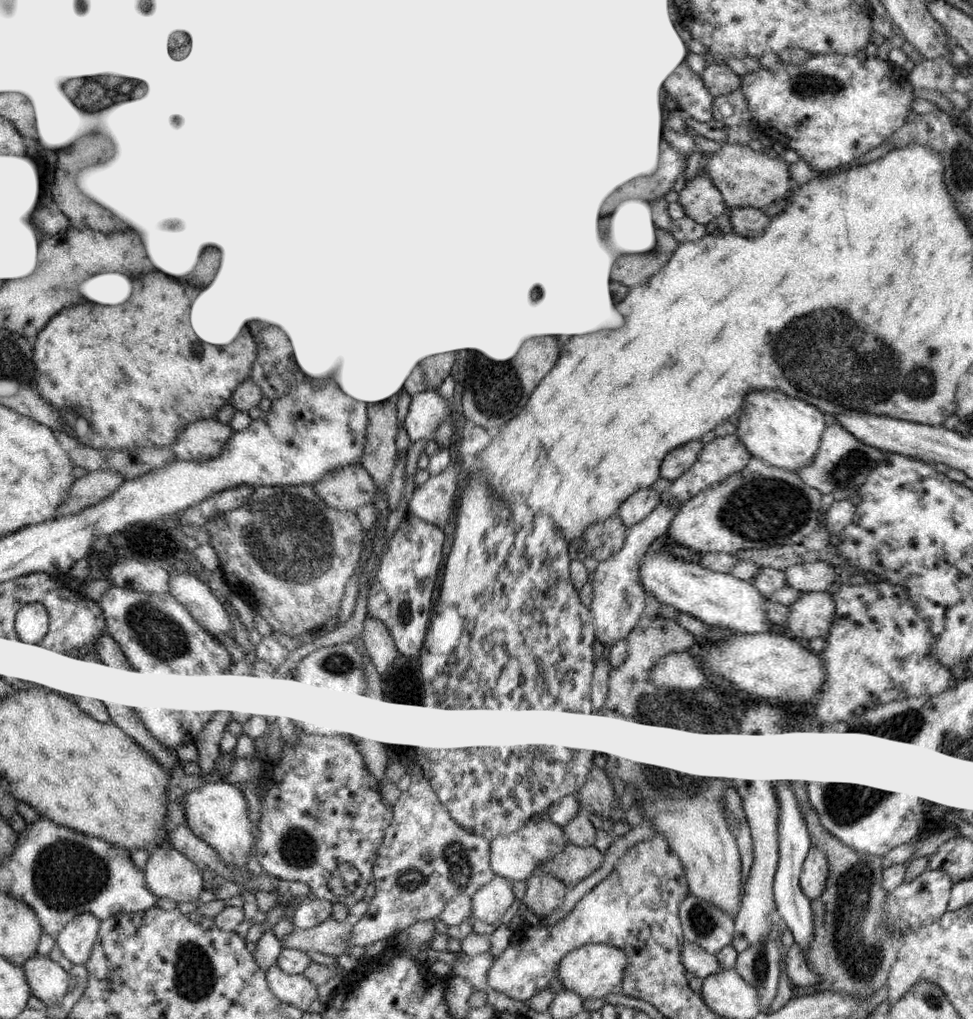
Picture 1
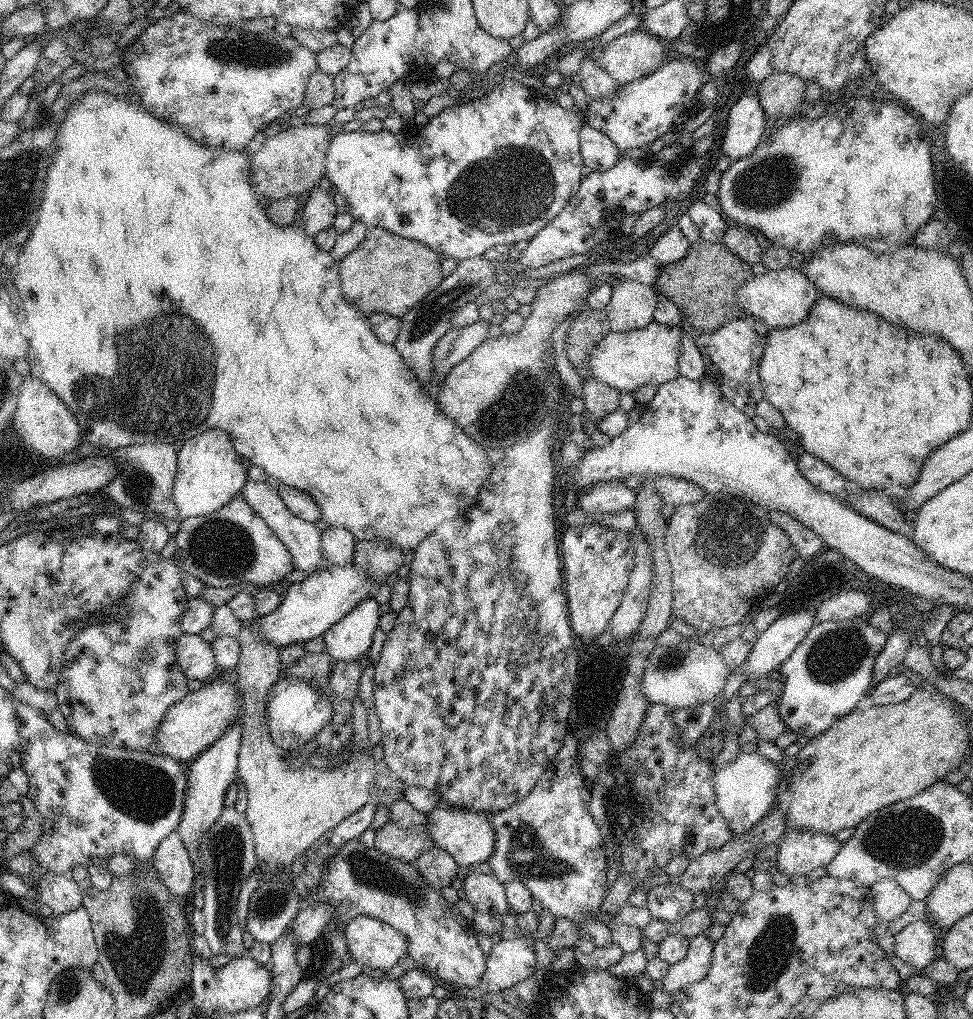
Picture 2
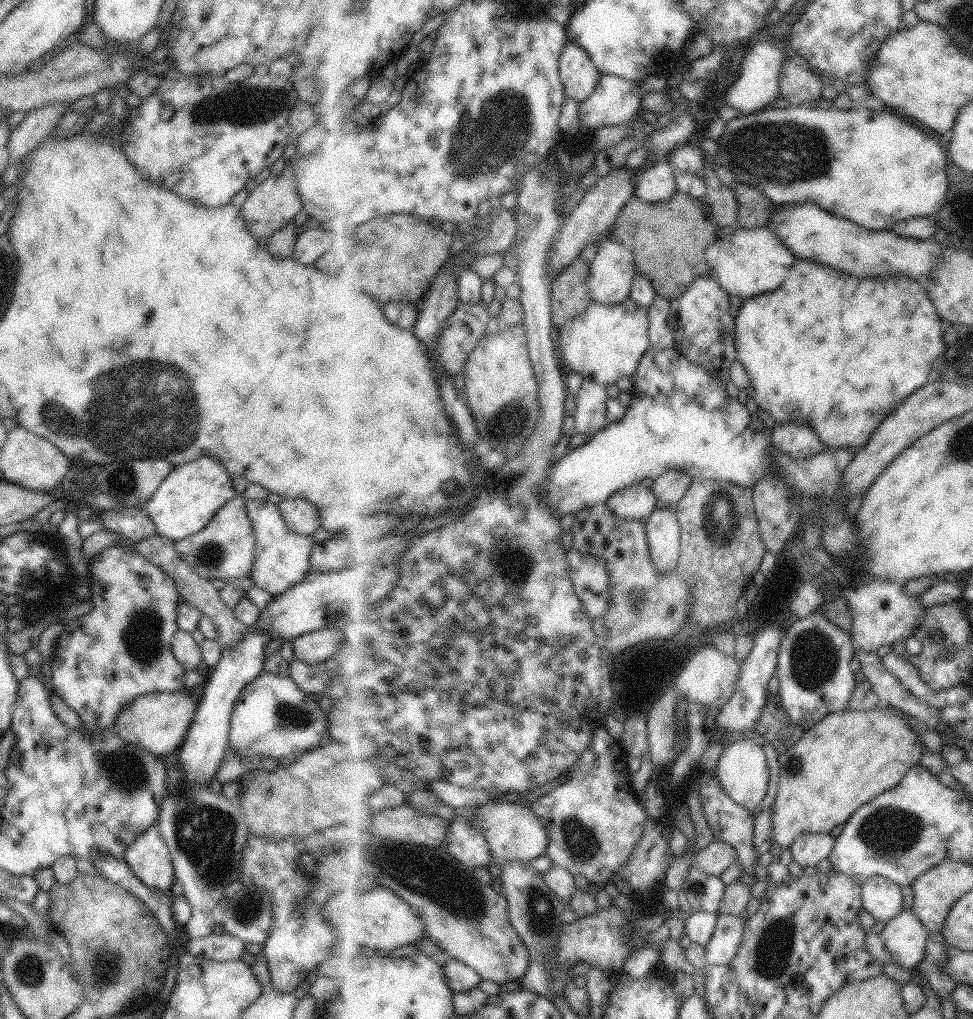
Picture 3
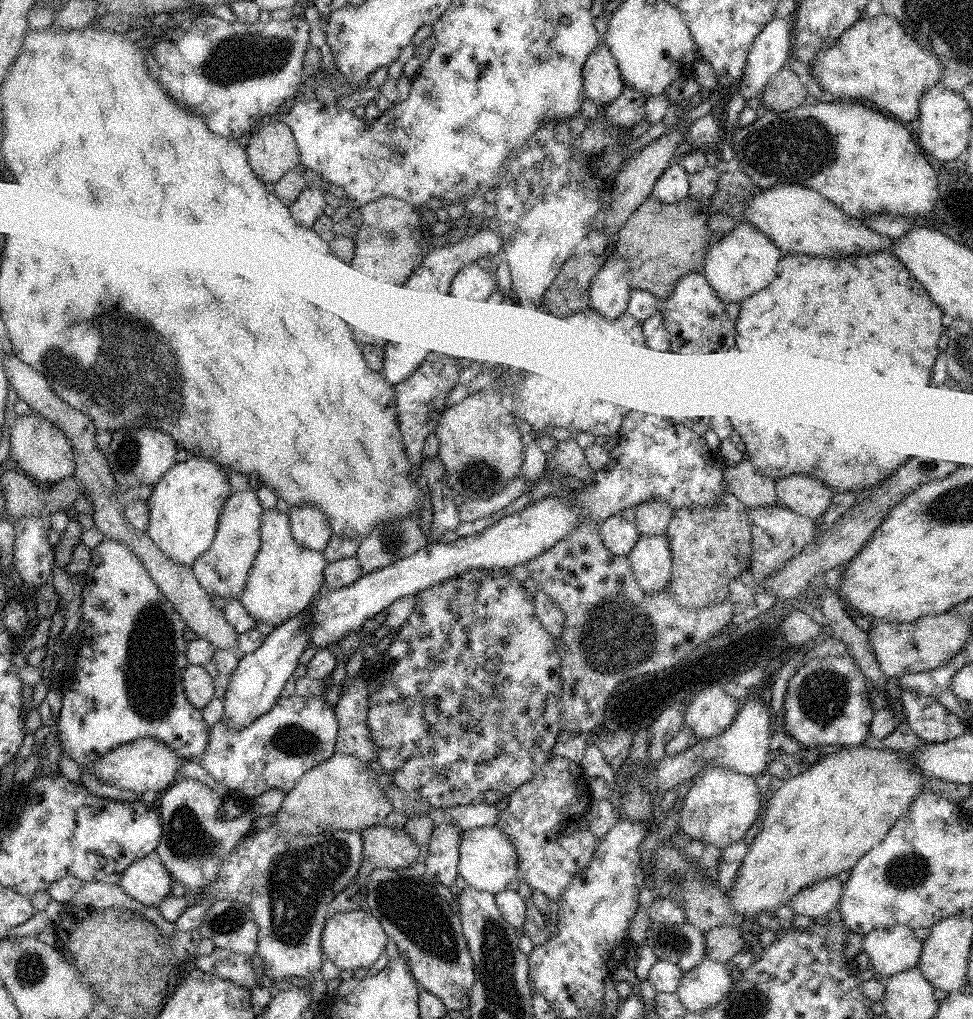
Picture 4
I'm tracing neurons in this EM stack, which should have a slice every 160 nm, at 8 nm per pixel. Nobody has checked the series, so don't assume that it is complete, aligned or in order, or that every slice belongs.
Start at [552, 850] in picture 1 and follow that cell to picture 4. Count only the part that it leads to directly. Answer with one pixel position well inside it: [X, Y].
[489, 859]

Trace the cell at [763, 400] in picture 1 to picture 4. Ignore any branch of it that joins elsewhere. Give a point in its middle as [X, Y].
[185, 508]

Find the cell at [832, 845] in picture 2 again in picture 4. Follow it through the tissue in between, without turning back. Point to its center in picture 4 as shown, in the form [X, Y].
[817, 901]

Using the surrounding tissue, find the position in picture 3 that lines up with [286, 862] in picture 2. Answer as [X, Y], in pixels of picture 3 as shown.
[278, 860]

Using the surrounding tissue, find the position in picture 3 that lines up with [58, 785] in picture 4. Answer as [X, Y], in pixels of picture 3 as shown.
[56, 742]

